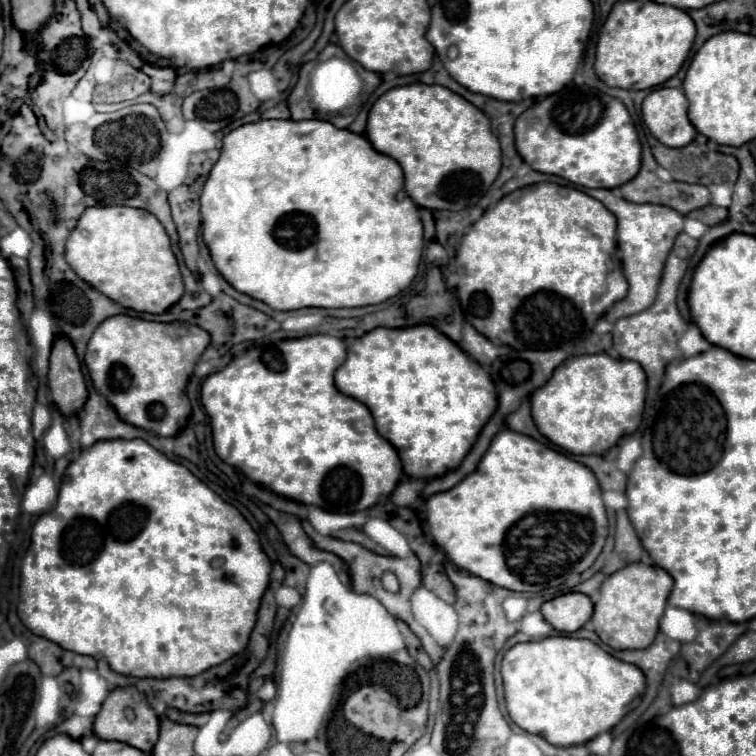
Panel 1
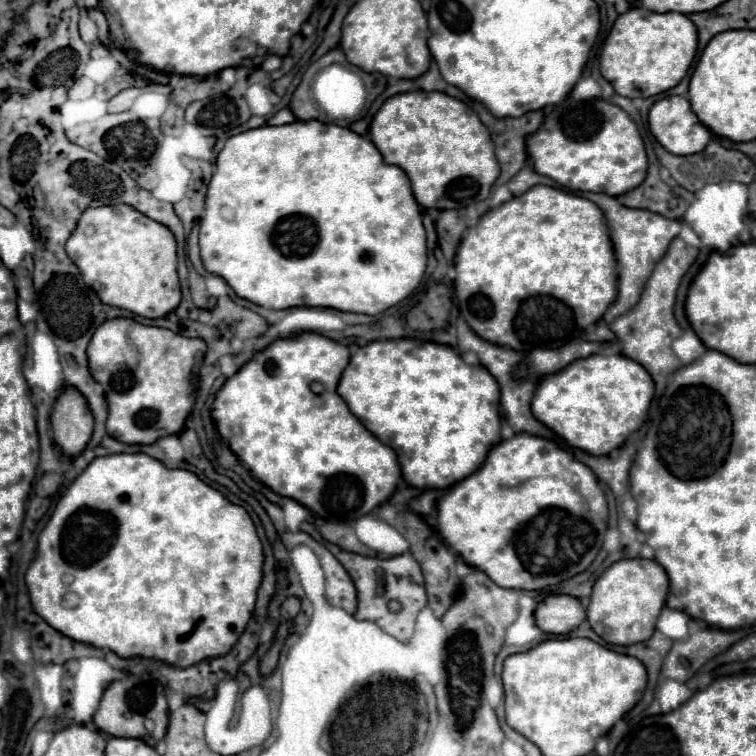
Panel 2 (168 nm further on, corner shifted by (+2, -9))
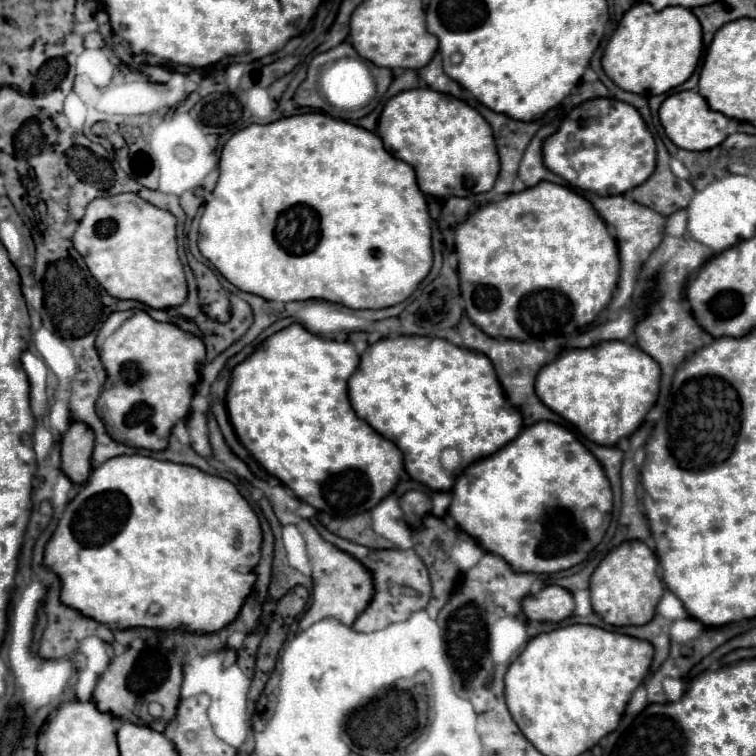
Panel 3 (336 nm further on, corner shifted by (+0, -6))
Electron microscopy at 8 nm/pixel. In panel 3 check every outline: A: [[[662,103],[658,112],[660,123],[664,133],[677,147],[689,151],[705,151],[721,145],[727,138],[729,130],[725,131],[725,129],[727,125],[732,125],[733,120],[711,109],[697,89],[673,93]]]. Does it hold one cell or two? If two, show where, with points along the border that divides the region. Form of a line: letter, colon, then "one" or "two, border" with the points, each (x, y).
A: one

